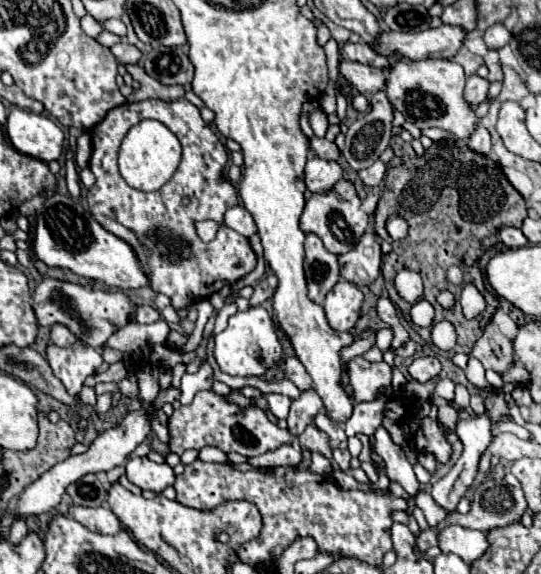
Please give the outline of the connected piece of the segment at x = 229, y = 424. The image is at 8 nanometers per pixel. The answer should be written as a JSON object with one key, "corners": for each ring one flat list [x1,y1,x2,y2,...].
{"corners":[[198,392,192,404,176,408,168,418,168,432,168,448,178,456,184,450,200,450,204,446,218,446,222,452,238,452,242,456,258,456,268,450,276,450,282,444,290,444,294,438,288,430,272,424,264,410,258,410,258,406,242,410,238,404,216,392]]}

